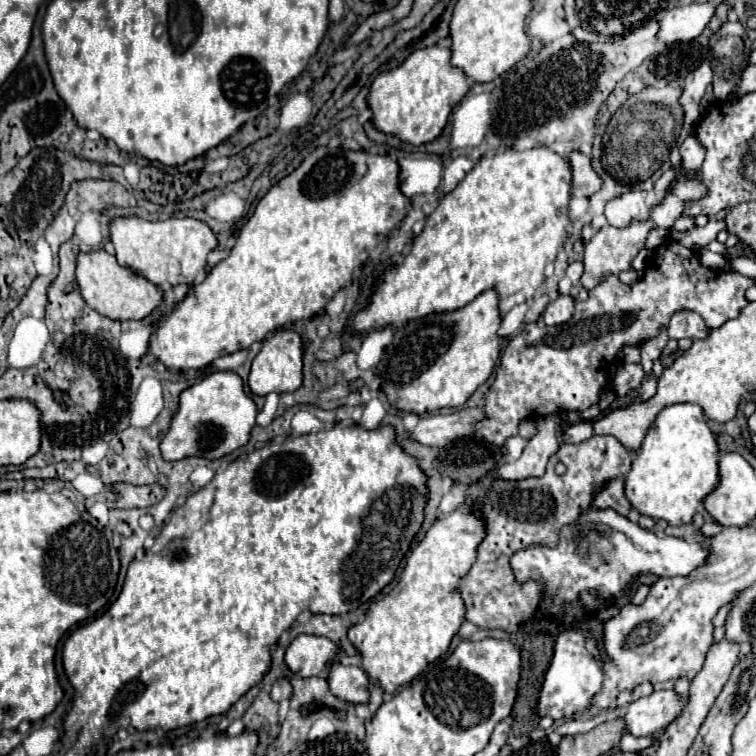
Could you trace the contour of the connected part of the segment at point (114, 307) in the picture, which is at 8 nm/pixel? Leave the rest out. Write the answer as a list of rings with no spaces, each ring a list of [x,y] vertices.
[[[103,248],[77,254],[75,280],[87,306],[111,320],[141,320],[161,304],[161,290],[155,284],[151,284],[137,272],[119,266],[115,256],[105,252]]]

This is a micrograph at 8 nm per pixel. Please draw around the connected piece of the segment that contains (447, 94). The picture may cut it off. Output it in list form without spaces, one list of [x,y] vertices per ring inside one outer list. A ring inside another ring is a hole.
[[[429,46],[409,54],[395,70],[381,72],[369,86],[367,104],[373,112],[373,126],[383,134],[393,134],[407,144],[425,144],[435,140],[455,104],[471,88],[471,80],[451,66],[451,50],[445,46]]]

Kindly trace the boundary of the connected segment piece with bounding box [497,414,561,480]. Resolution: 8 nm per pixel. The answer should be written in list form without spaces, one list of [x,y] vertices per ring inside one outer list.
[[[559,414],[541,416],[535,420],[537,432],[529,438],[519,460],[511,460],[497,468],[499,478],[523,480],[529,476],[543,476],[549,458],[559,450],[557,426],[561,424]]]

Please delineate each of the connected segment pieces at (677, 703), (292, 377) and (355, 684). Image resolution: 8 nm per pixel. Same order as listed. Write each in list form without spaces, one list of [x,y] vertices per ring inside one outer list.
[[[673,690],[653,692],[627,704],[625,712],[621,714],[621,720],[625,722],[629,734],[653,736],[663,732],[667,724],[671,724],[671,720],[679,716],[685,702],[687,700],[681,700]]]
[[[279,330],[271,338],[263,340],[261,352],[255,356],[249,372],[249,390],[259,396],[269,392],[295,392],[303,382],[303,362],[301,362],[301,336],[293,330]]]
[[[337,660],[329,664],[329,690],[351,704],[369,702],[369,678],[359,666],[347,666]]]

